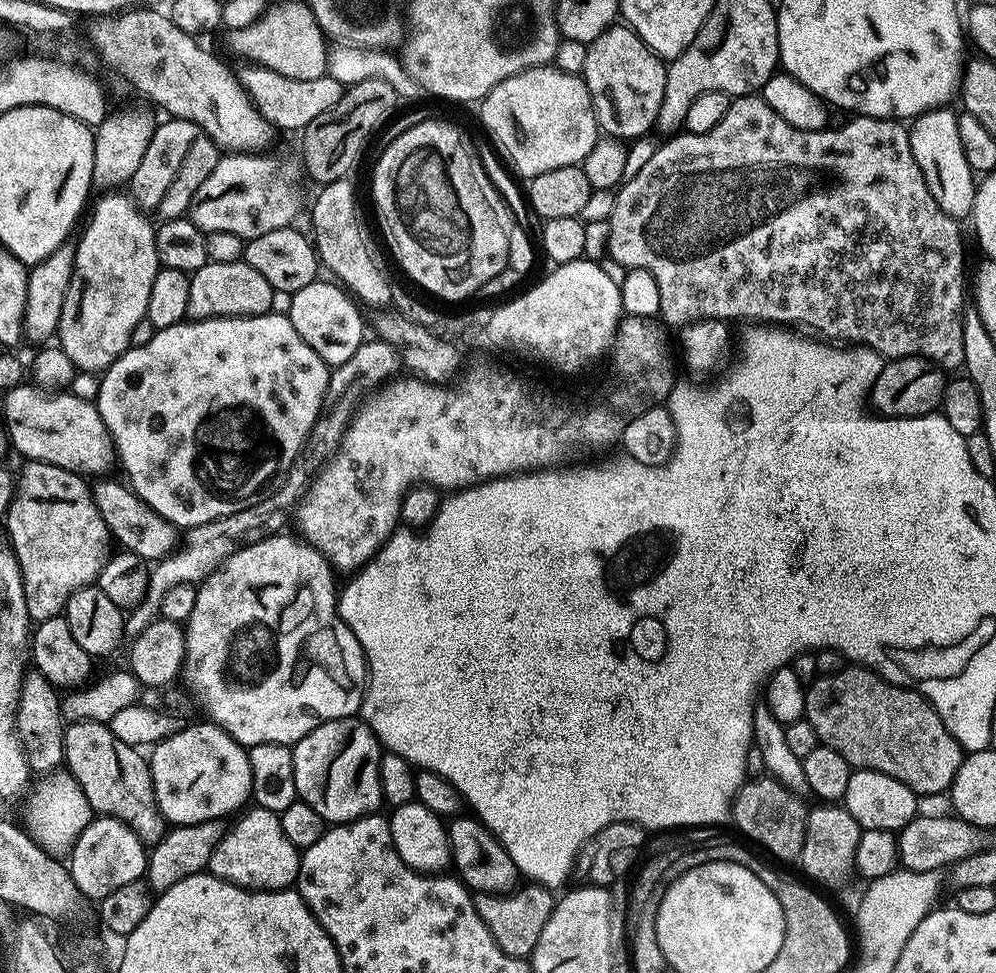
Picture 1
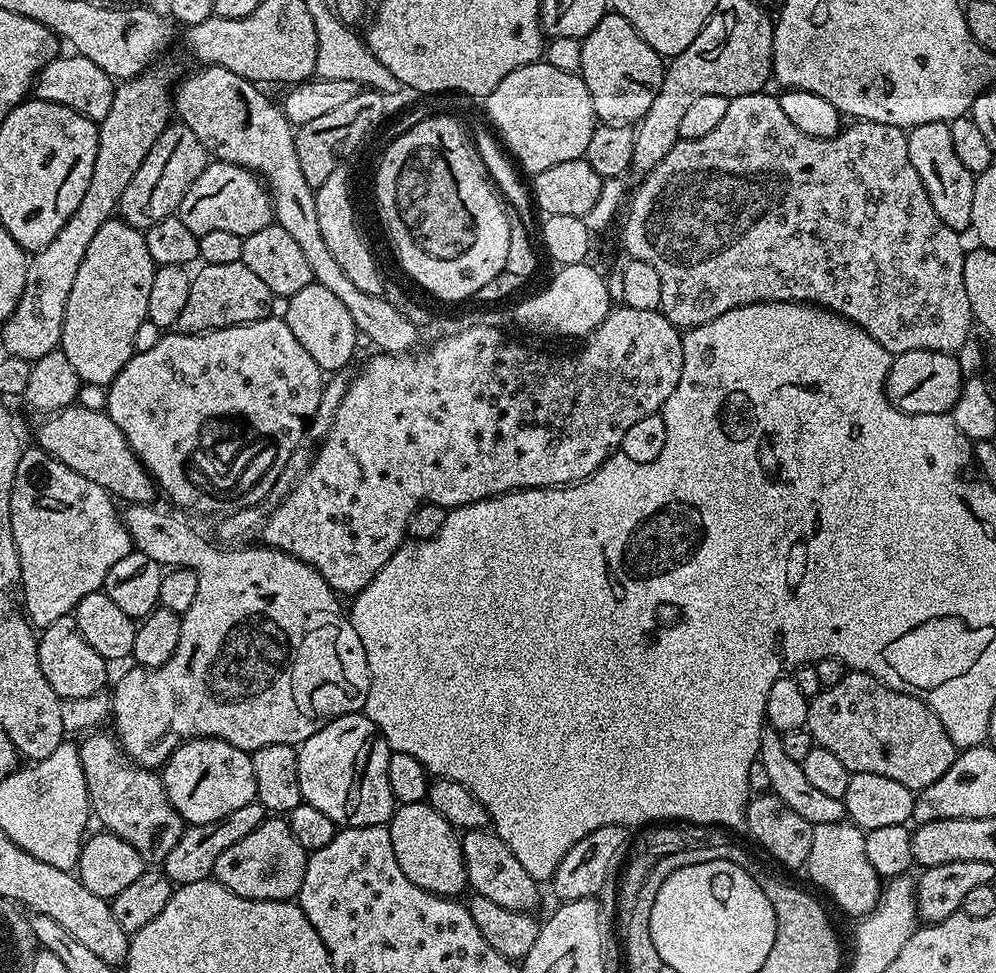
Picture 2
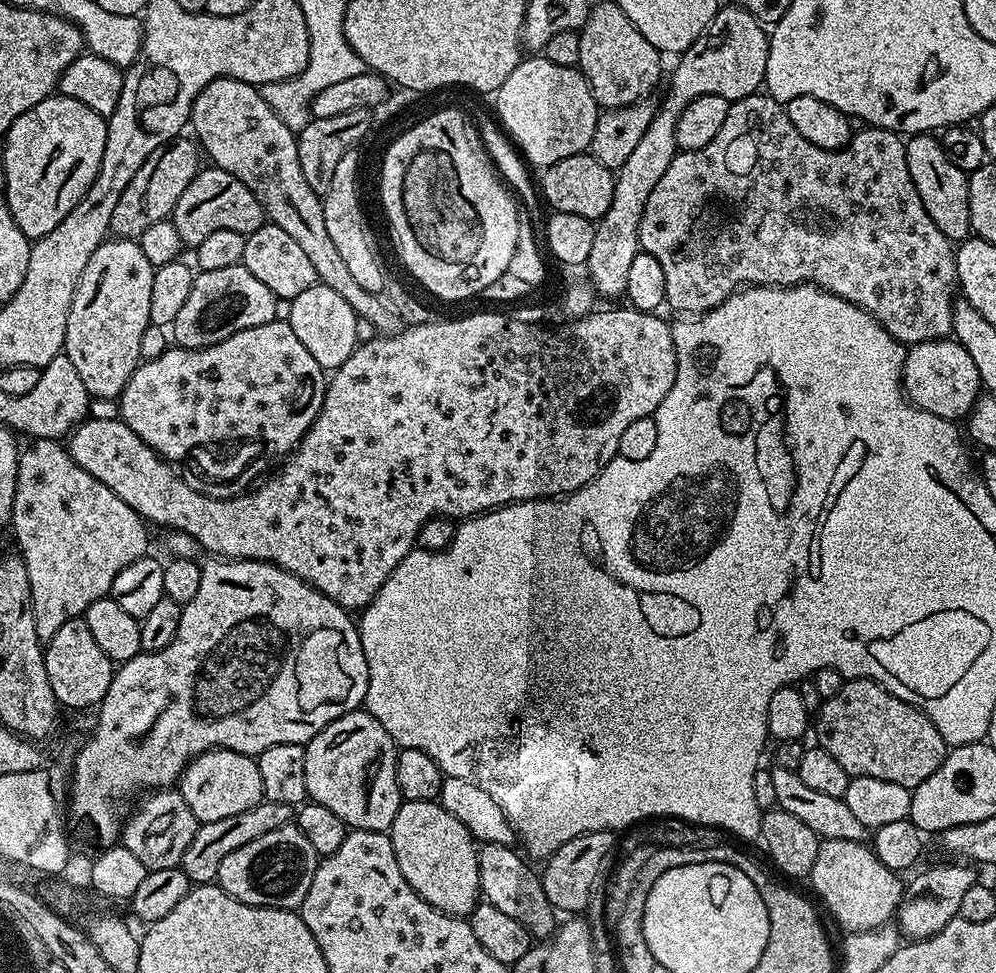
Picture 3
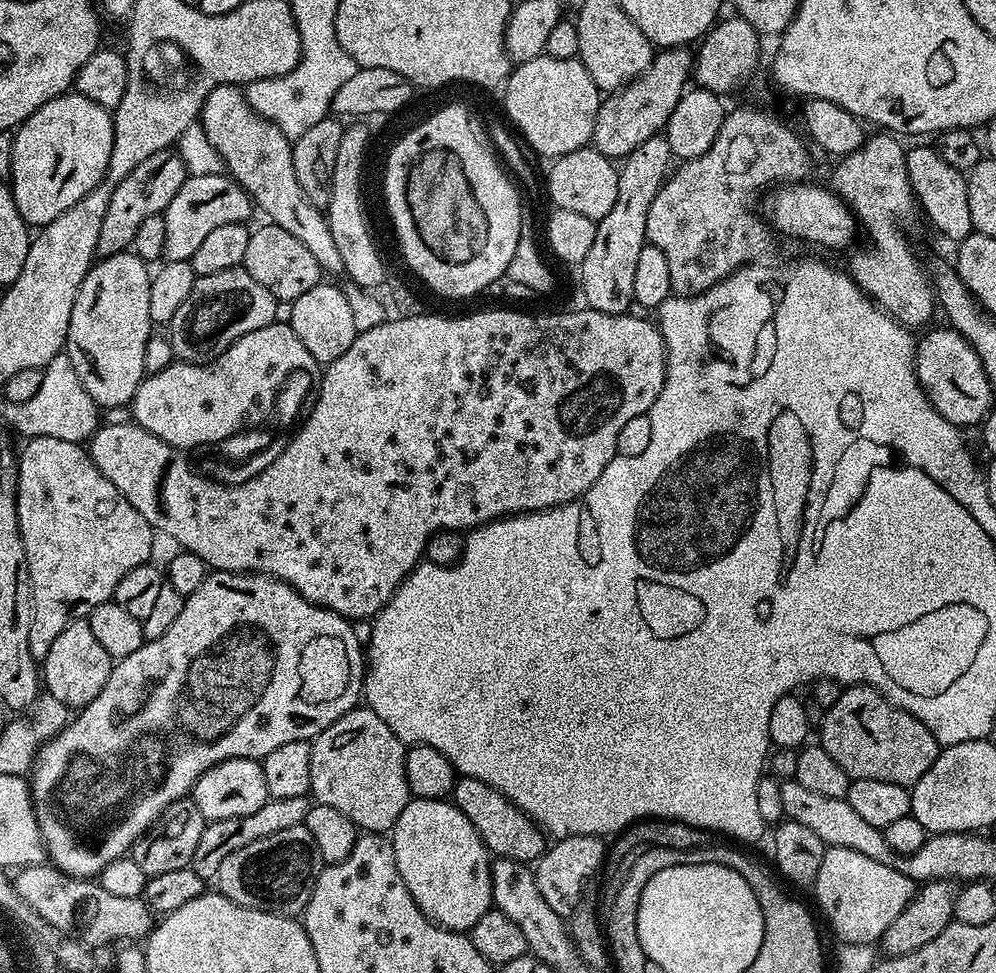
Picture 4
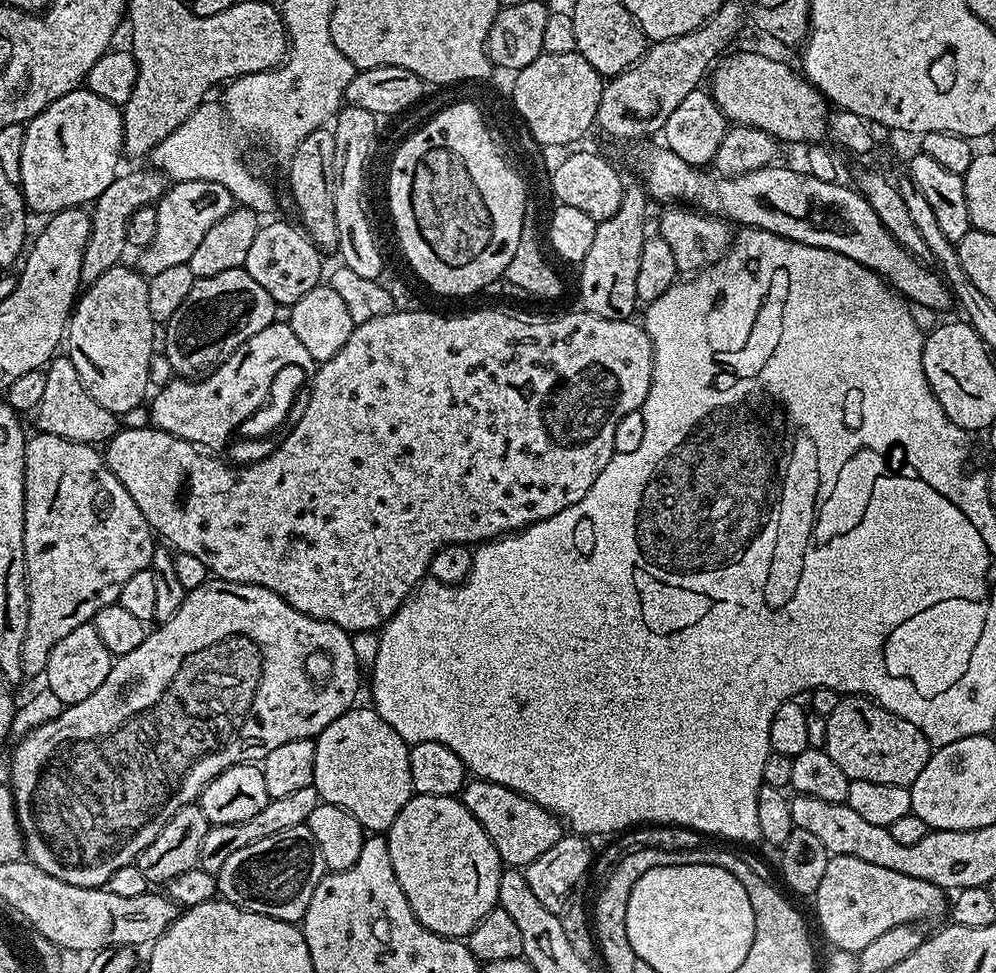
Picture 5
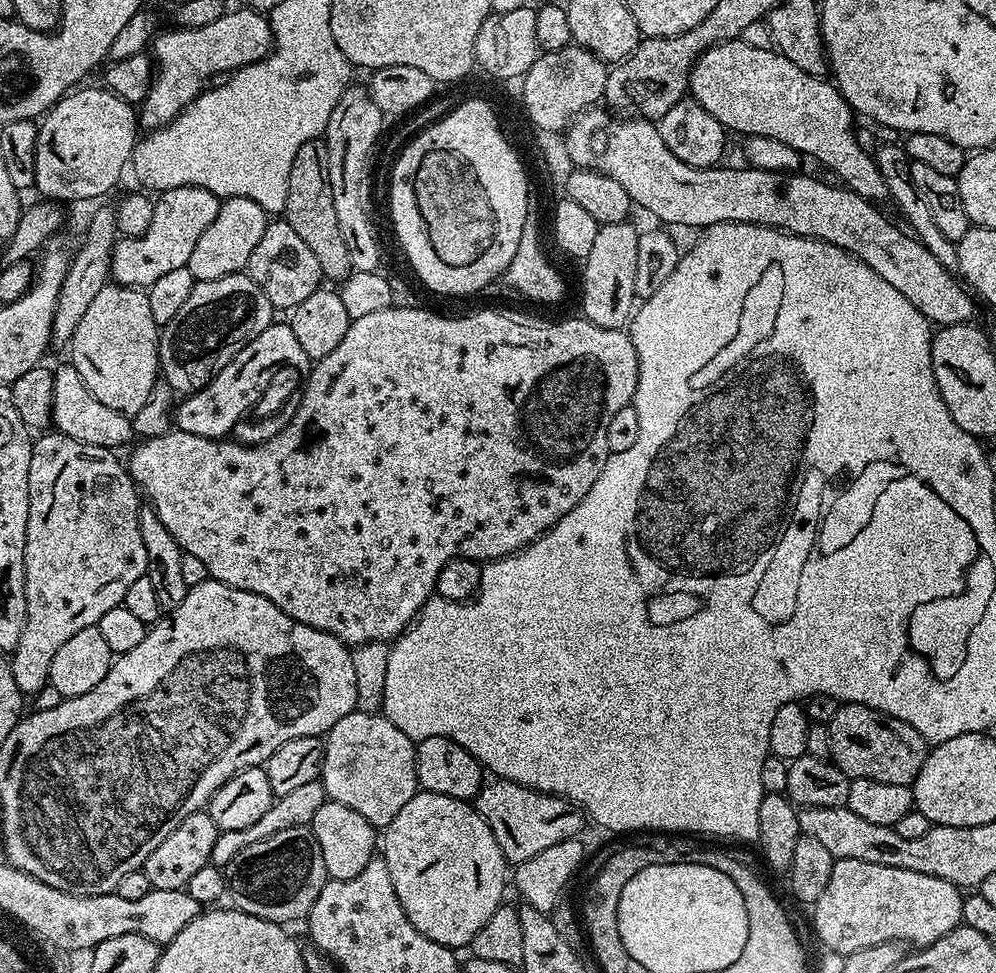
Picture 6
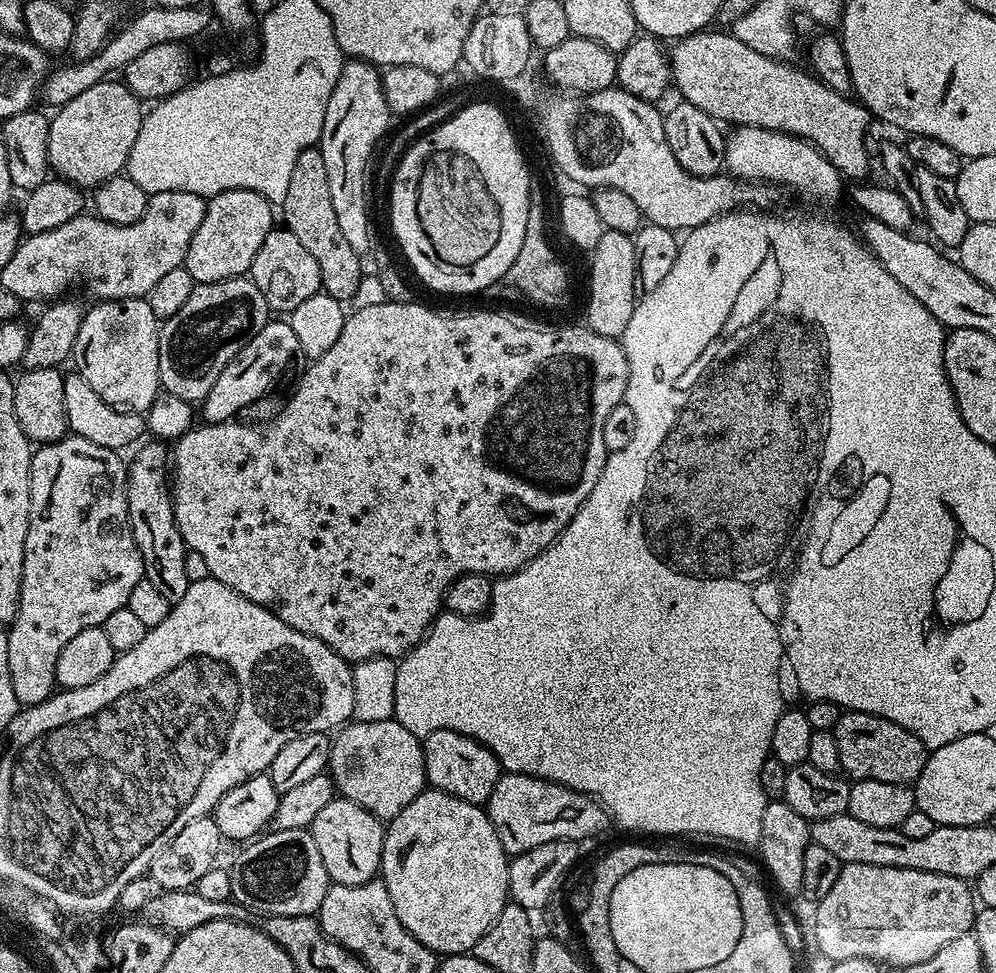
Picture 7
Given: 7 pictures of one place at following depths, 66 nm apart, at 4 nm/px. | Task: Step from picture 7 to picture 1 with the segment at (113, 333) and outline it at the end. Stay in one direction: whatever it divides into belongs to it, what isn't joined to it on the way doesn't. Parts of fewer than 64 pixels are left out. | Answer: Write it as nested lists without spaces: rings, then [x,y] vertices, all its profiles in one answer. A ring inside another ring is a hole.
[[[106,194],[92,212],[92,217],[88,220],[88,225],[84,228],[84,233],[81,234],[80,240],[76,245],[76,265],[72,271],[70,278],[70,286],[66,290],[66,302],[62,306],[62,314],[60,315],[60,326],[58,329],[58,347],[66,354],[66,358],[70,358],[72,365],[81,373],[102,374],[108,369],[113,362],[116,361],[123,352],[128,351],[133,343],[132,335],[136,332],[136,327],[141,323],[145,323],[148,307],[150,306],[150,290],[154,287],[154,278],[160,273],[161,262],[158,258],[158,250],[156,249],[156,228],[151,224],[149,217],[141,212],[131,199],[124,194]]]

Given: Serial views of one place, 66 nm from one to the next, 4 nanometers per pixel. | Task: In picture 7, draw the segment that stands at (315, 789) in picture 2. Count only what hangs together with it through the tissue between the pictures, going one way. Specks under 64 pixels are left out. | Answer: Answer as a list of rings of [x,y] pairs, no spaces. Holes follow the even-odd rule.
[[[395,718],[382,722],[352,720],[343,725],[332,740],[332,753],[328,759],[327,771],[336,784],[337,793],[343,799],[370,810],[370,814],[385,822],[394,819],[402,810],[406,810],[406,806],[410,806],[410,802],[414,802],[414,798],[418,798],[418,794],[426,788],[424,745],[421,737],[410,734],[410,730],[406,730],[406,726],[399,724]]]

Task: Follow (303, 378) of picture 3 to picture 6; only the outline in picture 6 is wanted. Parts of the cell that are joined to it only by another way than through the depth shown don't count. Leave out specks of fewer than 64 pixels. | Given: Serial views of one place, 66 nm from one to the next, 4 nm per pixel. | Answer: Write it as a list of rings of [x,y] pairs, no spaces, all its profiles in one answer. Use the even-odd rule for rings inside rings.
[[[273,322],[269,328],[262,330],[221,370],[202,390],[185,395],[179,401],[174,412],[174,424],[179,431],[198,434],[202,438],[219,440],[227,437],[228,432],[240,419],[247,417],[252,407],[261,403],[264,392],[270,389],[270,378],[273,371],[279,368],[309,367],[310,361],[306,350],[302,350],[298,338],[294,338],[291,323]]]

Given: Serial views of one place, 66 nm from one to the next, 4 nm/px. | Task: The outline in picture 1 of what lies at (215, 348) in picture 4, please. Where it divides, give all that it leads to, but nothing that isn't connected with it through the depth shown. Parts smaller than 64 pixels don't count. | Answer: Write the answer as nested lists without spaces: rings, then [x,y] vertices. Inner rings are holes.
[[[243,259],[234,262],[209,262],[203,264],[190,276],[190,306],[187,319],[217,320],[223,316],[260,316],[263,312],[273,311],[274,293],[270,282],[245,264]]]

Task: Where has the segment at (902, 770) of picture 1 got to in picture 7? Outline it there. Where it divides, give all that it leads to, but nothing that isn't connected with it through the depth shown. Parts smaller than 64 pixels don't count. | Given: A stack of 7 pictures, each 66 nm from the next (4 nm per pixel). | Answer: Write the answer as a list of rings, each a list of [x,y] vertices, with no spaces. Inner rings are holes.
[[[845,711],[838,718],[834,735],[838,742],[838,758],[843,775],[853,781],[873,780],[912,786],[928,761],[923,742],[910,734],[910,730],[874,714]]]

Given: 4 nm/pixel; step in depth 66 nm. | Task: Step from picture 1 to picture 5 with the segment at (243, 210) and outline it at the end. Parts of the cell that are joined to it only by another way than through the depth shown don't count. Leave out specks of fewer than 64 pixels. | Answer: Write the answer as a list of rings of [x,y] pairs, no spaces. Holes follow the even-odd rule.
[[[177,180],[165,191],[154,205],[158,214],[158,226],[154,230],[154,242],[150,246],[139,249],[140,264],[138,268],[145,277],[162,274],[169,266],[182,266],[188,262],[190,254],[198,250],[202,238],[214,222],[222,222],[226,214],[231,212],[234,201],[226,186],[218,186],[218,182],[198,182],[197,180]]]

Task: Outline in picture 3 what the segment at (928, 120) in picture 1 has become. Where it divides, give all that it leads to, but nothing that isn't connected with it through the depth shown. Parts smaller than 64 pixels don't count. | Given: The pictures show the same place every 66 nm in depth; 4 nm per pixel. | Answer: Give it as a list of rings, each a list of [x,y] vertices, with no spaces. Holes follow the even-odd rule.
[[[913,135],[905,143],[904,149],[906,166],[910,166],[910,178],[914,178],[918,198],[922,198],[922,206],[926,206],[926,214],[930,214],[934,226],[938,226],[938,230],[942,230],[942,234],[946,234],[946,238],[950,241],[969,239],[972,232],[968,193],[969,173],[958,170],[958,166],[954,166],[954,162],[946,158],[946,150],[942,150],[940,141],[935,135]]]

